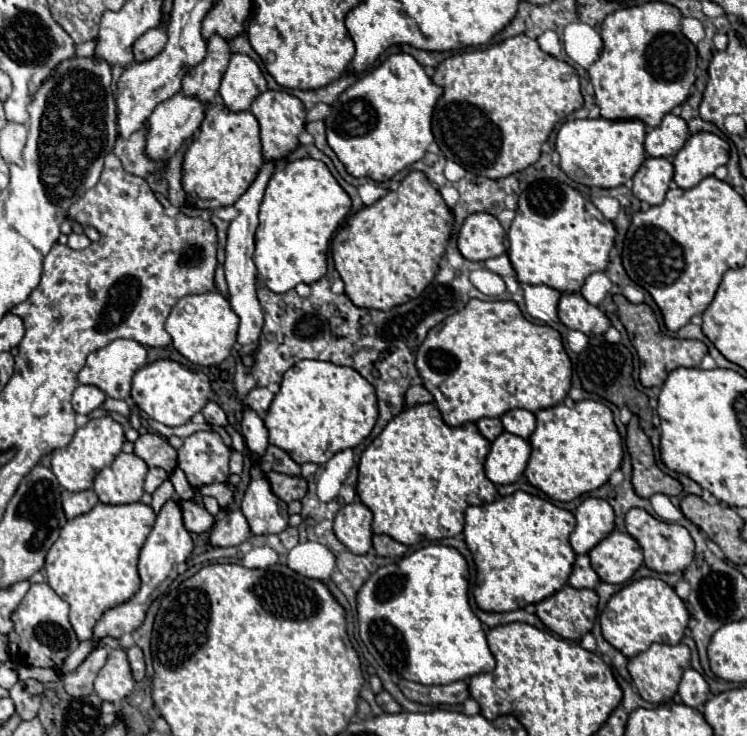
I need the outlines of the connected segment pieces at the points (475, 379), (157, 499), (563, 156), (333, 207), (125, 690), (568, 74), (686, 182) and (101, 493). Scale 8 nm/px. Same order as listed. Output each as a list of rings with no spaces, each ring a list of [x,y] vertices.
[[[472,298],[464,310],[448,316],[428,332],[416,354],[416,368],[424,380],[424,388],[434,396],[444,422],[452,428],[480,418],[498,418],[514,408],[538,412],[556,406],[564,402],[572,384],[572,364],[562,346],[560,332],[546,324],[528,322],[518,304],[510,300],[484,302]]]
[[[164,480],[158,488],[156,488],[156,492],[152,494],[152,508],[158,512],[162,506],[164,506],[164,502],[166,500],[170,500],[170,498],[174,498],[174,486],[172,486],[172,482],[170,480]]]
[[[586,118],[586,120],[564,122],[562,128],[558,130],[558,138],[556,138],[556,152],[560,154],[560,168],[578,184],[596,186],[596,188],[622,186],[636,174],[636,170],[646,160],[644,136],[646,136],[646,126],[640,120],[606,120],[606,118],[590,120],[590,118]]]
[[[300,158],[278,168],[268,180],[260,224],[256,228],[254,262],[258,278],[272,292],[288,292],[296,284],[312,284],[326,274],[330,240],[352,208],[350,196],[330,174],[328,166],[314,158]]]
[[[108,650],[108,662],[96,676],[94,690],[106,702],[120,702],[134,690],[134,678],[124,650]]]
[[[526,34],[486,50],[452,54],[436,68],[432,80],[444,88],[432,116],[436,144],[448,160],[486,178],[506,178],[532,166],[552,128],[584,104],[578,72],[542,52]]]
[[[712,132],[692,134],[674,156],[674,182],[680,188],[696,186],[706,176],[712,176],[718,166],[728,162],[728,152],[730,144],[724,138]]]
[[[118,454],[116,460],[102,468],[94,480],[94,492],[104,504],[138,502],[144,494],[148,464],[136,454]]]

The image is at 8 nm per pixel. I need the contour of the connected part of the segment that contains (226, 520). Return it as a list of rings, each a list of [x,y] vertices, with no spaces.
[[[234,508],[220,514],[220,520],[212,528],[210,542],[214,546],[238,546],[252,536],[248,520],[244,518],[242,510]]]

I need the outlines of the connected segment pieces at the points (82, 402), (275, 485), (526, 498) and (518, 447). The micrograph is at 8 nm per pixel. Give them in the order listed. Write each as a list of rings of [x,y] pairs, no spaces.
[[[80,384],[72,394],[72,408],[78,414],[88,414],[88,412],[100,408],[104,400],[106,400],[106,394],[100,388],[88,386],[88,384]]]
[[[268,472],[268,480],[270,480],[272,490],[276,492],[276,496],[280,496],[284,502],[302,500],[306,496],[308,484],[302,476],[288,476],[288,474],[280,474],[280,472]]]
[[[522,490],[492,504],[470,506],[466,510],[464,536],[478,570],[476,604],[486,612],[510,612],[558,592],[568,582],[576,560],[568,542],[574,526],[576,518],[572,512]]]
[[[502,432],[490,448],[490,454],[486,458],[486,476],[494,484],[512,484],[516,482],[530,458],[530,442],[510,434]]]

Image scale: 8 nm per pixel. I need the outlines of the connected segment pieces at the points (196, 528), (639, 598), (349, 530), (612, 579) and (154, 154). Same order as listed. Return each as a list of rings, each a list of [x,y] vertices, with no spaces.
[[[182,502],[182,516],[184,516],[184,524],[186,524],[186,530],[190,532],[196,532],[196,534],[204,534],[212,528],[214,524],[214,516],[206,512],[206,508],[198,506],[196,502]]]
[[[642,578],[624,586],[608,600],[604,612],[600,614],[600,626],[604,638],[624,656],[632,658],[648,650],[648,646],[654,642],[678,644],[688,626],[688,618],[688,608],[678,598],[672,586],[658,578]]]
[[[362,502],[346,504],[334,520],[336,538],[354,554],[366,554],[372,548],[372,512]]]
[[[614,530],[598,546],[590,550],[592,568],[602,582],[624,584],[642,566],[642,548],[626,532]]]
[[[182,92],[174,94],[172,98],[164,100],[162,104],[158,104],[156,110],[152,112],[152,116],[146,120],[148,128],[150,128],[150,134],[146,138],[146,154],[152,160],[168,160],[170,156],[174,156],[174,152],[184,142],[184,138],[190,138],[200,128],[200,124],[204,120],[204,112],[206,112],[204,102],[200,102],[194,96],[186,96]]]

